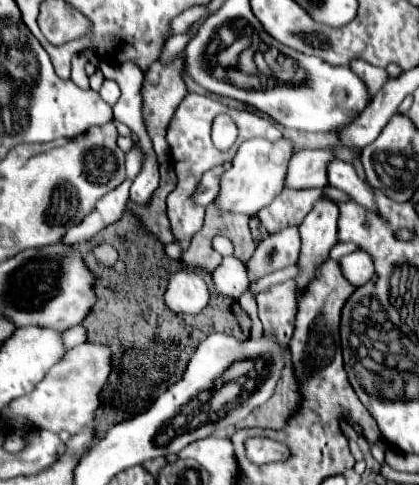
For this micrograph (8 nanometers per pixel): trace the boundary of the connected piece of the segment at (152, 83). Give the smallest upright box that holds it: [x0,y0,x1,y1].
[141,59,187,164]

